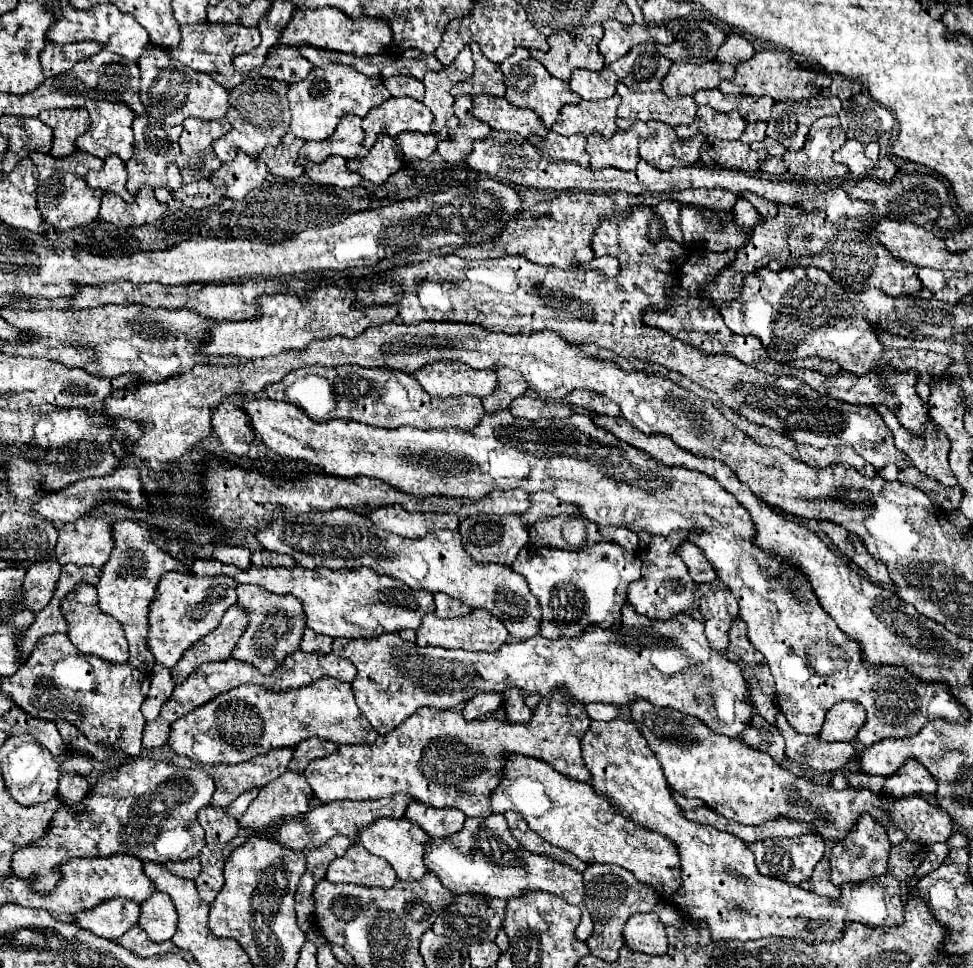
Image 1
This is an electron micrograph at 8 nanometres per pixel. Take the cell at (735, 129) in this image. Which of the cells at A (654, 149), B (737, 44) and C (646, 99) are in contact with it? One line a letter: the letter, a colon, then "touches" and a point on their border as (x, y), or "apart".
A: touches (689, 137)
B: apart
C: touches (692, 120)

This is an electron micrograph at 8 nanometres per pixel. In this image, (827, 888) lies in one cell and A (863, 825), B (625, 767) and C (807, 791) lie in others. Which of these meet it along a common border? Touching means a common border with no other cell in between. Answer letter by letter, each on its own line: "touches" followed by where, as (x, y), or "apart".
A: touches (830, 874)
B: touches (821, 896)
C: apart

